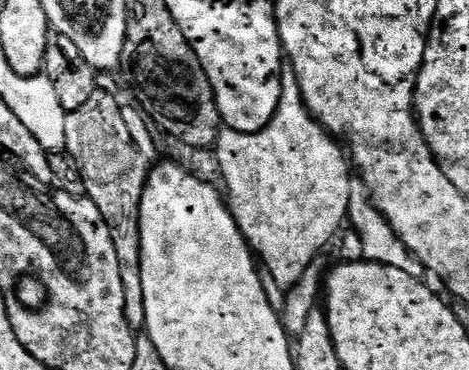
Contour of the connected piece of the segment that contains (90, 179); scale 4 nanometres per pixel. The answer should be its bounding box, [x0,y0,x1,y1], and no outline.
[65,91,151,331]

